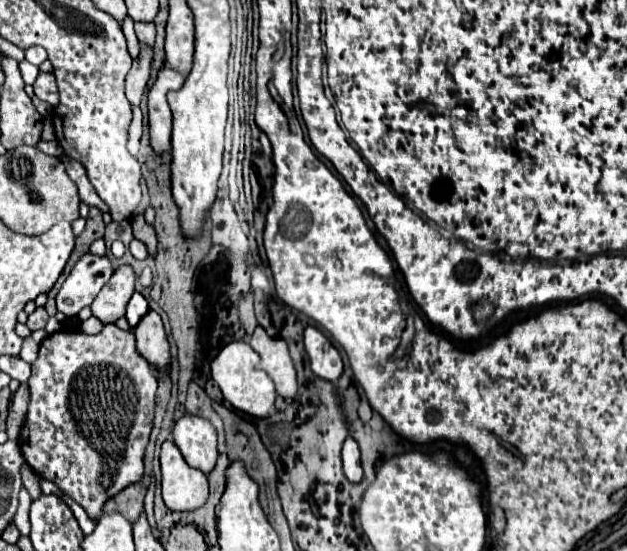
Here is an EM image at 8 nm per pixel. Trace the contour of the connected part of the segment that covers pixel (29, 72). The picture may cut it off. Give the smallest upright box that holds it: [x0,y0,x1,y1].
[19,61,39,85]

